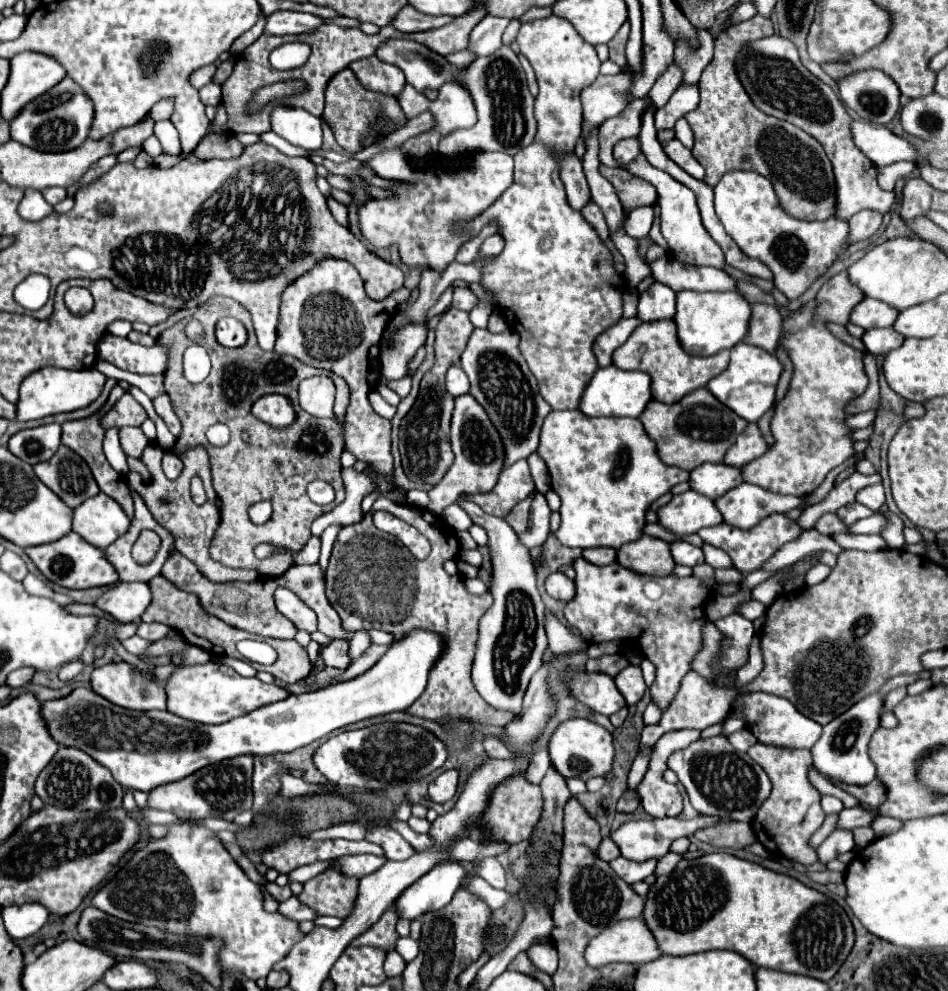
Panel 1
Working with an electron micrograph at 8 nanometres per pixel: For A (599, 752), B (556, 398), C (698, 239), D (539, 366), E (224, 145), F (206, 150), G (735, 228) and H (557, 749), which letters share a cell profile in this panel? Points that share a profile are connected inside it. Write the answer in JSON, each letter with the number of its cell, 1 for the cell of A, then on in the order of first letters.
{"A":1,"B":2,"C":3,"D":2,"E":4,"F":4,"G":5,"H":1}

